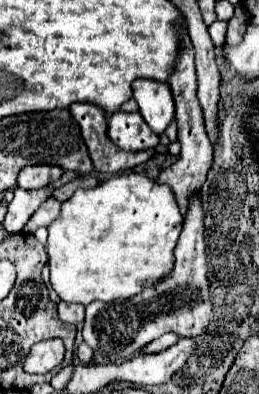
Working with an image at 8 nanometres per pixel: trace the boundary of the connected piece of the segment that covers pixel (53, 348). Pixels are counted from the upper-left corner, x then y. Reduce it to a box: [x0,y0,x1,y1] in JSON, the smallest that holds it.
[24,339,66,373]

